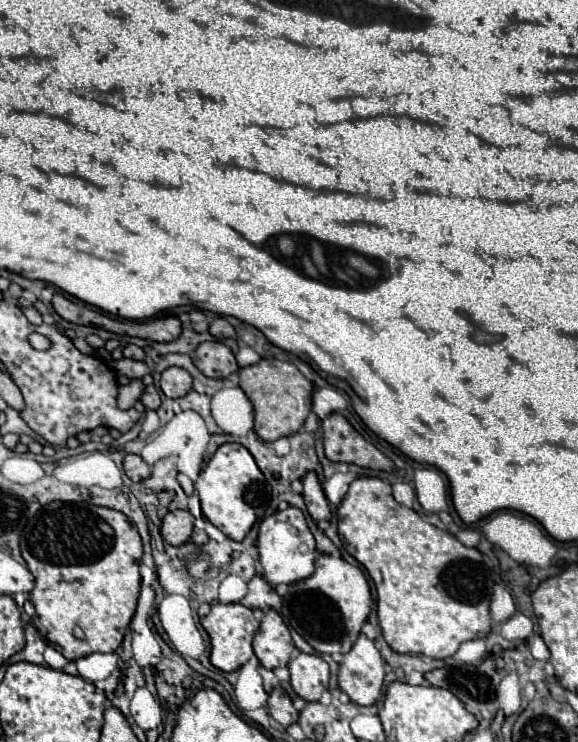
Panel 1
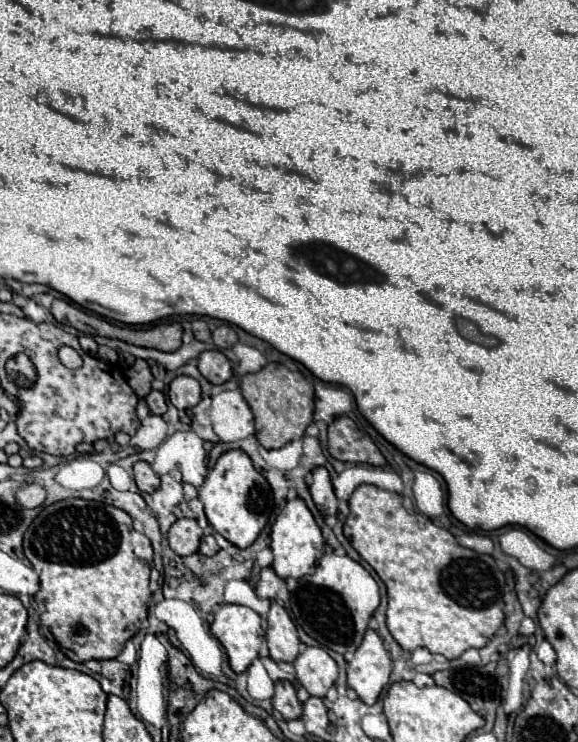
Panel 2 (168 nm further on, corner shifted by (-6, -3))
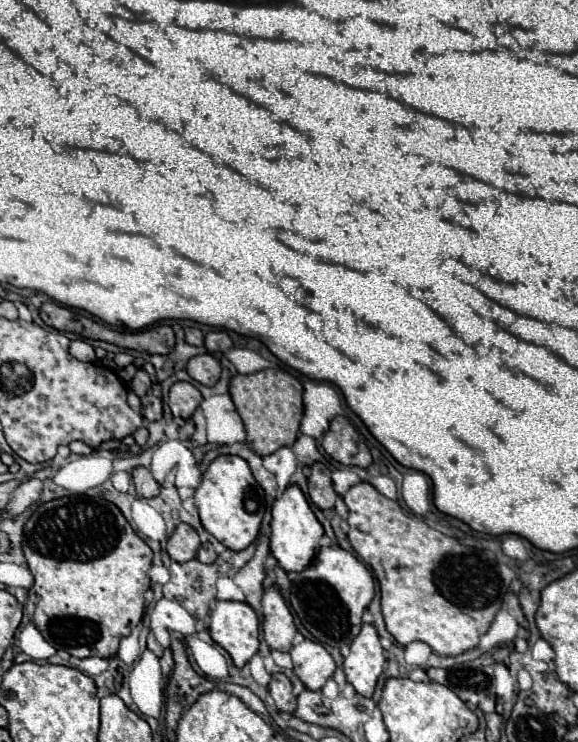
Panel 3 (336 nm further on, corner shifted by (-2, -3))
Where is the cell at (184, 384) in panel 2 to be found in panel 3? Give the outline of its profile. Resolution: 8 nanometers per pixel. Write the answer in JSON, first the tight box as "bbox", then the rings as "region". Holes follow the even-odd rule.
{"bbox":[170,381,202,419],"region":[[[178,381],[170,387],[170,409],[174,413],[174,417],[182,417],[182,419],[190,419],[194,409],[202,403],[202,395],[200,391],[192,385],[192,383],[184,383]]]}

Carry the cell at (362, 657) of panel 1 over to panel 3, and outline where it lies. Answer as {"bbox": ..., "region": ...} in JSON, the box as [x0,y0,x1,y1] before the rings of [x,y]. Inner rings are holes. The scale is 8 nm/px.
{"bbox":[344,623,386,697],"region":[[[364,623],[362,631],[350,645],[350,655],[344,659],[348,683],[352,683],[360,695],[370,697],[380,673],[384,671],[384,663],[386,657],[378,639],[378,631],[374,625]]]}

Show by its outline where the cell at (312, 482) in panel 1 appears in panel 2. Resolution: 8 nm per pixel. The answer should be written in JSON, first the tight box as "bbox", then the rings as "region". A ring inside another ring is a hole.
{"bbox":[310,467,338,515],"region":[[[326,467],[314,469],[312,477],[314,477],[314,481],[310,485],[310,493],[312,493],[314,505],[318,507],[318,511],[322,515],[336,515],[338,513],[338,501],[336,501],[336,495],[334,495]]]}

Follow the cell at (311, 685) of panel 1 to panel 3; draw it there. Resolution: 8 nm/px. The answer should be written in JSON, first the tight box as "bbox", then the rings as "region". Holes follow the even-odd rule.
{"bbox":[290,639,336,691],"region":[[[304,639],[302,643],[294,645],[290,649],[290,655],[294,661],[294,673],[312,691],[322,689],[326,679],[330,679],[336,669],[330,653],[320,643],[310,639]]]}

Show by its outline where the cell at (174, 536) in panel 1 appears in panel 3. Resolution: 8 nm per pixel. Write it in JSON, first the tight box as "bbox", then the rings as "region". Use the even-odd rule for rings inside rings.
{"bbox":[168,523,200,563],"region":[[[180,523],[168,539],[168,555],[172,561],[178,561],[178,563],[194,559],[198,553],[198,547],[200,547],[198,533],[186,523]]]}

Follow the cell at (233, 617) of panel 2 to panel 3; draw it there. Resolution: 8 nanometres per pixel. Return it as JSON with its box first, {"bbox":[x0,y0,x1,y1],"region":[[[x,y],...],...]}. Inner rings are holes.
{"bbox":[210,601,260,667],"region":[[[218,601],[210,617],[210,637],[230,653],[236,667],[244,667],[260,645],[256,611],[248,603]]]}

